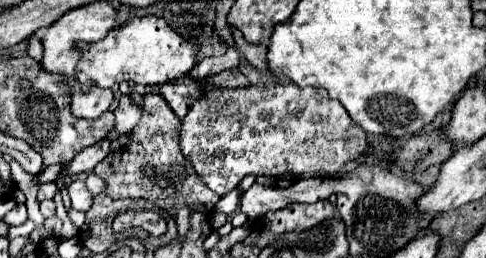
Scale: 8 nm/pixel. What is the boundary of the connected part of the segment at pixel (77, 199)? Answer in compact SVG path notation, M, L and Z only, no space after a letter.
M80 178L74 180L74 182L68 186L68 192L70 192L70 198L72 198L72 208L76 208L76 210L80 210L80 212L86 212L86 210L92 206L94 196L88 192L84 180L80 180Z

